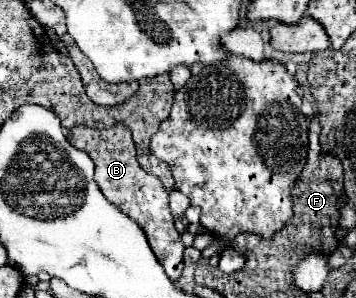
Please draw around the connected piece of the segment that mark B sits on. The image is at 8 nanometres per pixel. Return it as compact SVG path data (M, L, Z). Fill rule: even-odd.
M113 125L109 129L89 129L89 127L75 127L71 129L69 139L77 149L85 151L95 163L95 181L103 195L117 205L123 213L137 221L137 225L145 231L147 241L157 255L159 263L163 265L165 273L171 281L179 279L183 271L183 251L185 245L181 241L181 233L175 229L175 219L169 209L169 193L165 191L163 183L145 173L135 159L135 147L131 139L131 131L125 125Z

